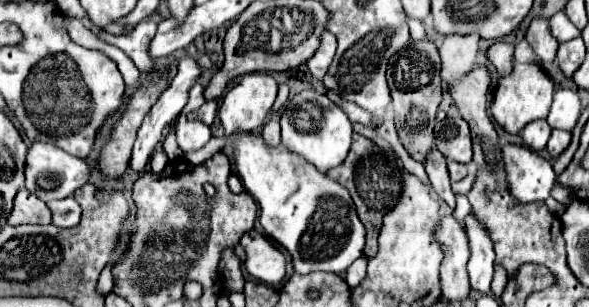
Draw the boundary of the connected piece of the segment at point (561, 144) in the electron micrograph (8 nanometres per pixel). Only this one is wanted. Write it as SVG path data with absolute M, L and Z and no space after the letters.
M553 129L553 131L551 131L551 139L549 139L549 143L547 143L549 155L551 155L551 157L559 157L559 155L567 149L569 141L571 141L571 133L569 133L569 131Z

